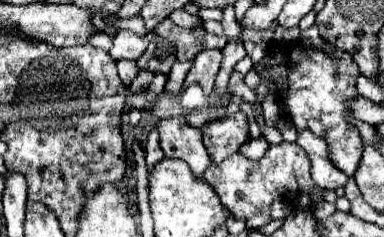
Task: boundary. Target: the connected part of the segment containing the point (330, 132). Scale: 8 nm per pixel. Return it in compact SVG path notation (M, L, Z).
M276 44L271 46L264 58L254 64L254 70L260 72L260 84L254 88L256 102L262 104L262 100L270 94L268 84L274 84L276 96L282 100L284 114L290 118L294 128L298 132L308 128L308 120L316 118L324 126L324 140L330 150L330 158L334 166L338 166L346 176L354 176L354 170L358 170L358 162L362 160L362 138L356 126L348 122L350 106L348 102L358 96L356 92L356 78L358 78L358 66L350 58L350 54L336 50L334 54L328 54L324 50L316 48L292 48L292 60L290 52L278 54Z

